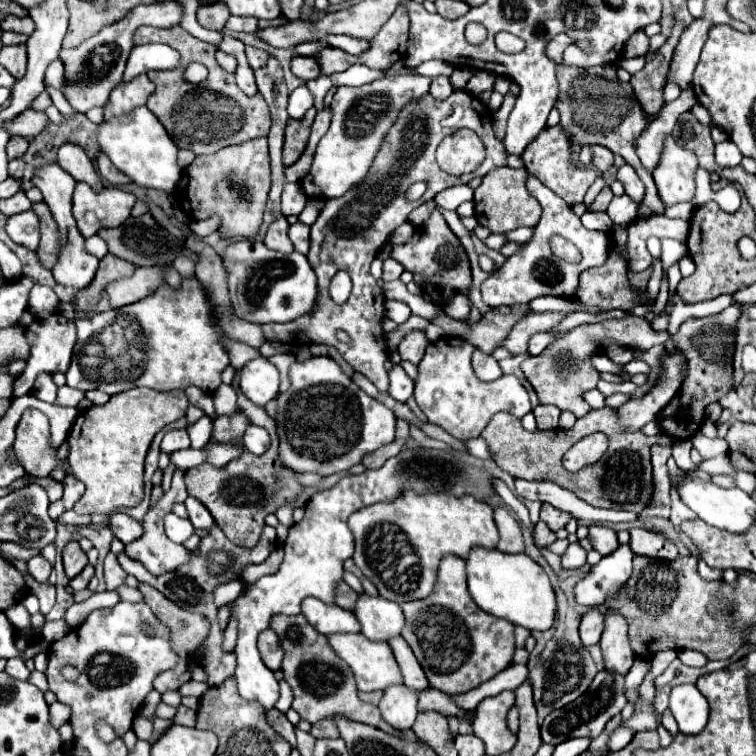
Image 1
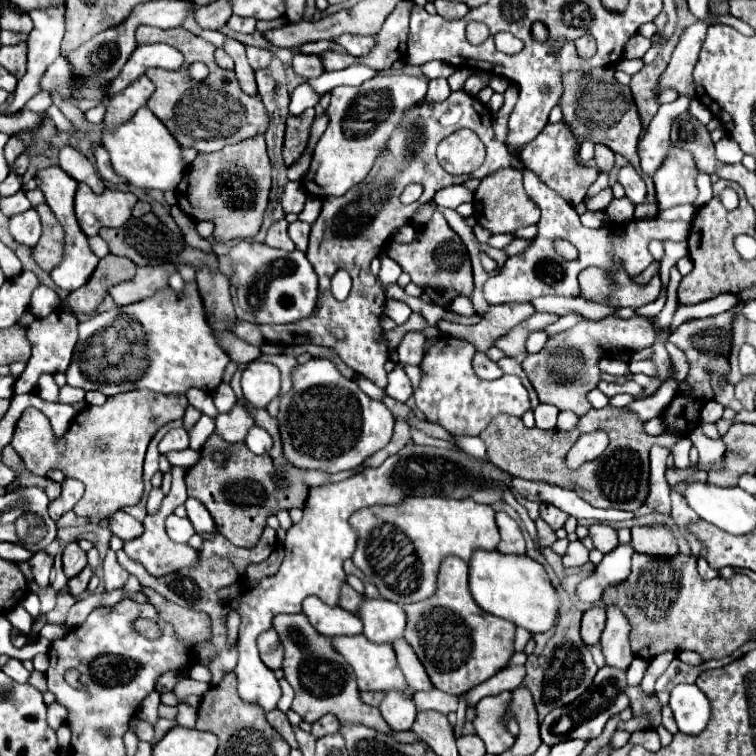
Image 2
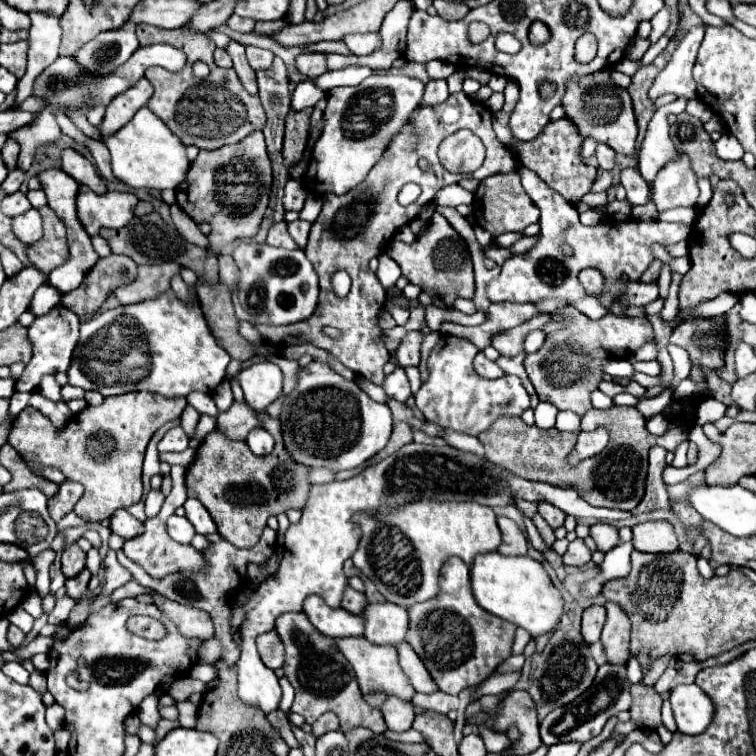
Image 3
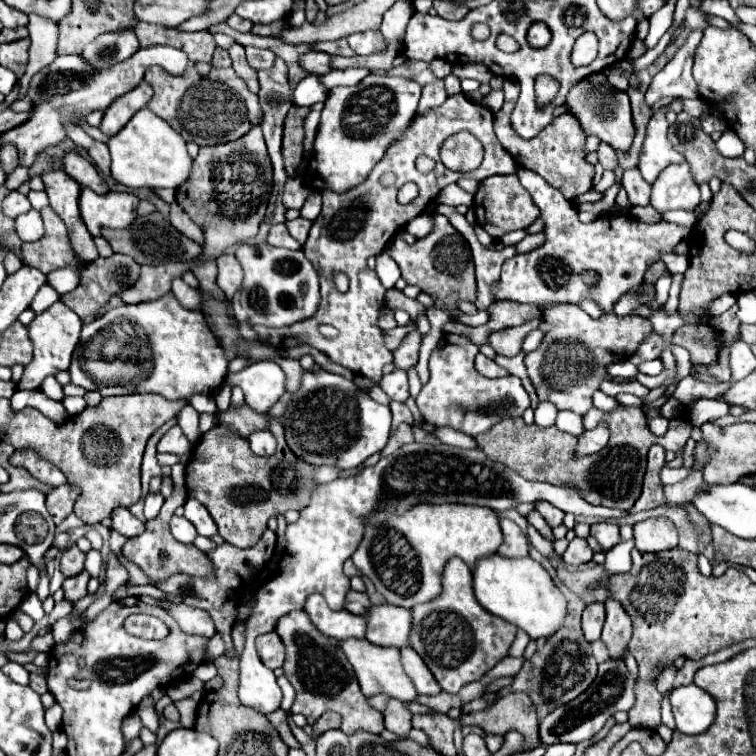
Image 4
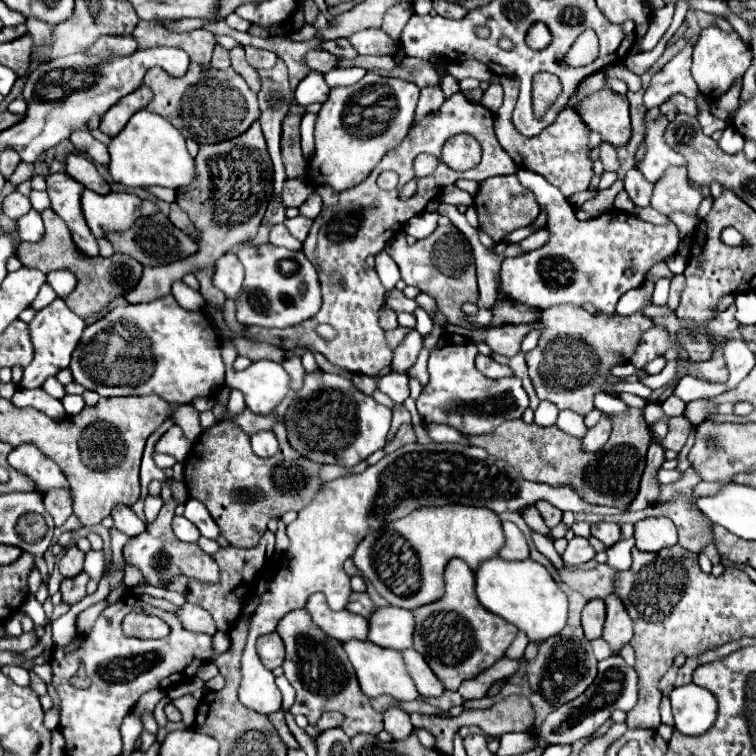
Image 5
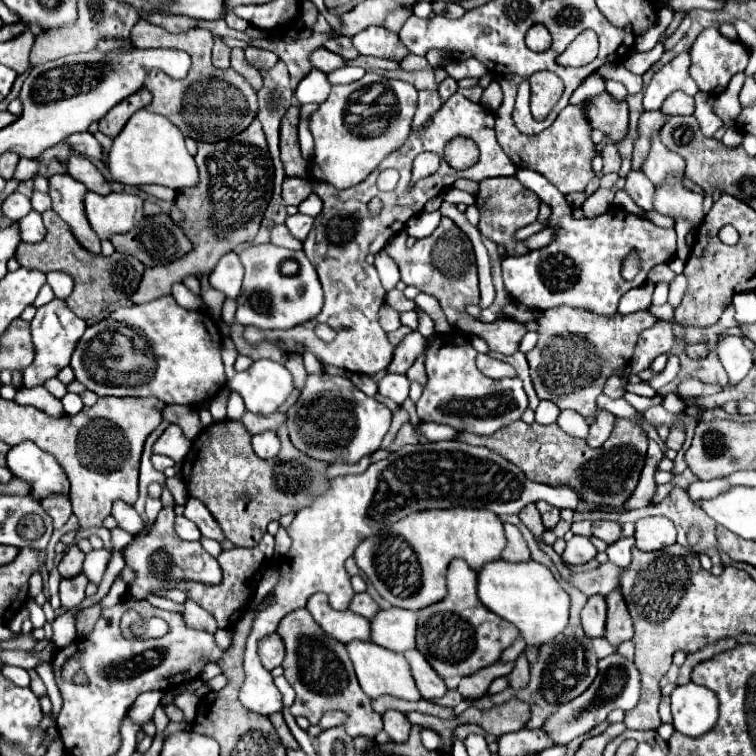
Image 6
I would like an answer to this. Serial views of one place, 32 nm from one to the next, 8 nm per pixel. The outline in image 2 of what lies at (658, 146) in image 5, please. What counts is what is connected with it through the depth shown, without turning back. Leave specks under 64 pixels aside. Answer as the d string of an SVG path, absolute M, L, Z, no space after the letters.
M680 94L678 100L674 100L672 104L662 104L658 114L648 124L644 136L638 140L640 164L648 176L654 176L656 166L660 166L660 162L664 160L664 154L668 152L670 128L672 128L674 118L680 116L682 112L686 112L692 100L694 100L694 96Z

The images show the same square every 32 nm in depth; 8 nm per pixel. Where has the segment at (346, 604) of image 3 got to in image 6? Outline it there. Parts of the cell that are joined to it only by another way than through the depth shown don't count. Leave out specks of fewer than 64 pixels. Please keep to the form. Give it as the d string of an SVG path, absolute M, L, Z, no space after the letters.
M362 592L362 594L354 594L352 596L352 602L350 602L348 610L372 620L372 614L376 614L376 610L380 610L380 608L376 606L376 602L366 592Z

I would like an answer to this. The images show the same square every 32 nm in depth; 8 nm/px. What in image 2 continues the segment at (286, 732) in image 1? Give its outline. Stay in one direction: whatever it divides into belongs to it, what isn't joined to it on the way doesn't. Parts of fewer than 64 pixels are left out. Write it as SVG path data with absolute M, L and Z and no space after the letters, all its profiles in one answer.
M270 710L268 714L266 714L266 718L268 718L268 722L270 722L270 726L292 746L292 748L296 748L296 738L294 738L294 730L292 730L292 724L288 722L288 718L286 718L286 714L284 712L280 712L280 710Z

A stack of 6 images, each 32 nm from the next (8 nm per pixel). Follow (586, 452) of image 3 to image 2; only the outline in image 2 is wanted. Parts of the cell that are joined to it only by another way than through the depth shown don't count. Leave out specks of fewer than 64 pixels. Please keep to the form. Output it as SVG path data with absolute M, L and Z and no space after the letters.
M602 430L592 432L592 434L584 434L584 438L580 438L566 454L566 466L570 470L576 470L582 464L600 458L602 452L606 450L606 446L608 446L608 436Z

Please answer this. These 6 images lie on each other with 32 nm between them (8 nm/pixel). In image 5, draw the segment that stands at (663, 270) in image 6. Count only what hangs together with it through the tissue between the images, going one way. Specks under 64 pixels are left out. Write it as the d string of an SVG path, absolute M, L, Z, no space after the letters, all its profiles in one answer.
M658 262L658 264L654 264L654 266L648 270L646 280L648 280L648 282L656 282L656 280L660 280L660 278L672 278L672 276L674 276L674 274L668 270L666 262Z

